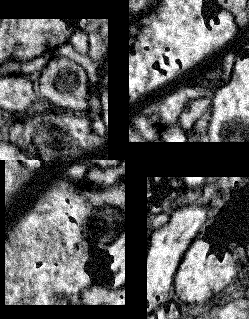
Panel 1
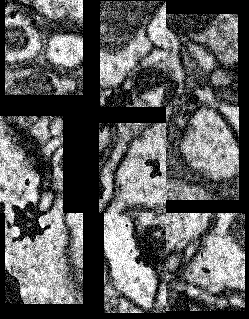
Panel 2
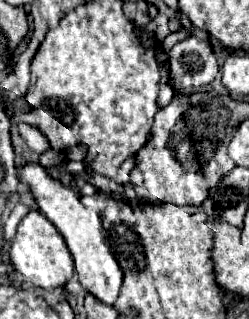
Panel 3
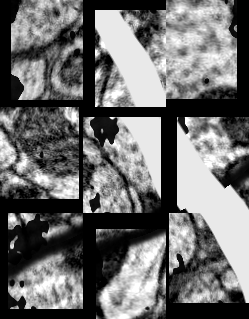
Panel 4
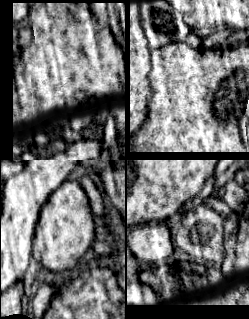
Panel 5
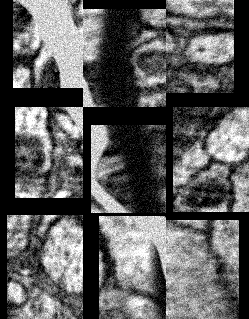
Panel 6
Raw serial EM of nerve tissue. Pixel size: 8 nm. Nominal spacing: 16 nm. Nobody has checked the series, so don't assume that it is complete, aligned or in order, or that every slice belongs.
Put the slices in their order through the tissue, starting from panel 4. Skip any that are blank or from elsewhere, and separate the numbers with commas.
4, 5, 3, 2, 6, 1

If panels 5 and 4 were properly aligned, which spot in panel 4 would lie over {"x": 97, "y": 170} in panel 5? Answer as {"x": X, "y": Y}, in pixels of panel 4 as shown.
{"x": 248, "y": 188}

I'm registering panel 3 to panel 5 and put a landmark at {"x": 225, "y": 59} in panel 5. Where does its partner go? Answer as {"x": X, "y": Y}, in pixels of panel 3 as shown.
{"x": 135, "y": 213}

